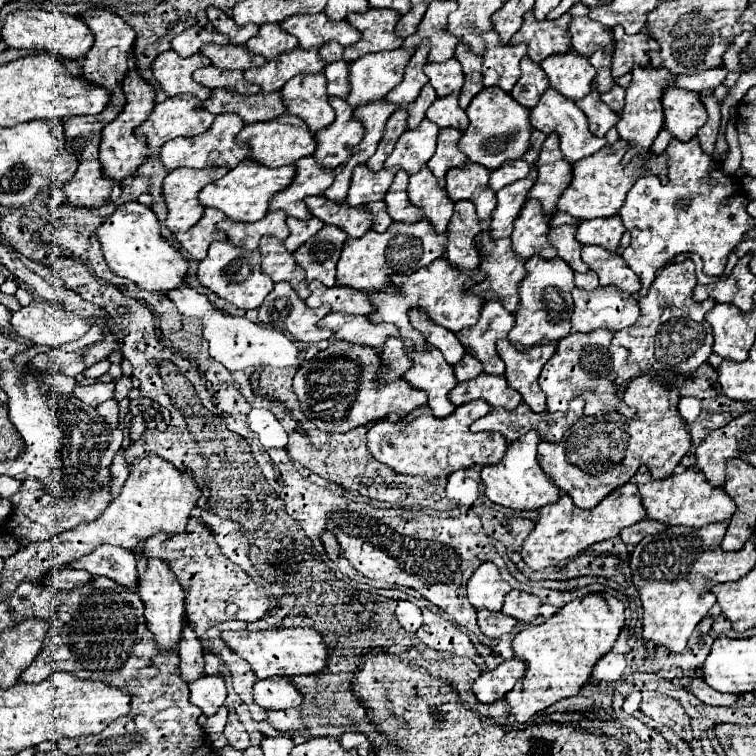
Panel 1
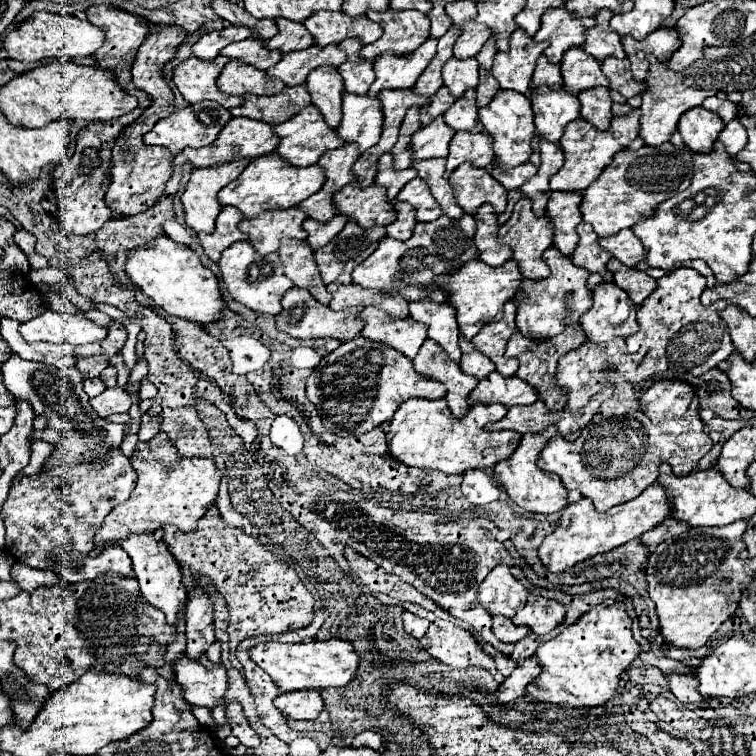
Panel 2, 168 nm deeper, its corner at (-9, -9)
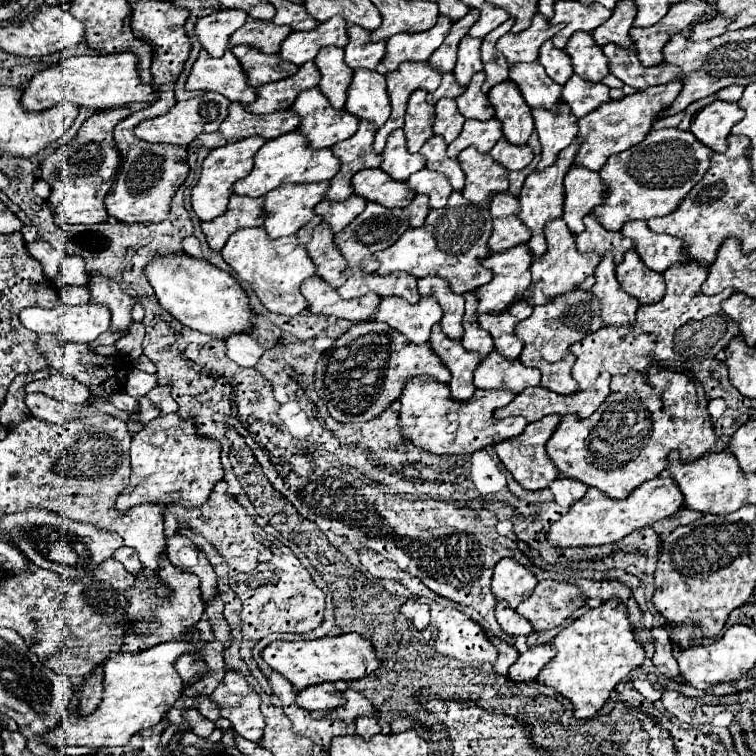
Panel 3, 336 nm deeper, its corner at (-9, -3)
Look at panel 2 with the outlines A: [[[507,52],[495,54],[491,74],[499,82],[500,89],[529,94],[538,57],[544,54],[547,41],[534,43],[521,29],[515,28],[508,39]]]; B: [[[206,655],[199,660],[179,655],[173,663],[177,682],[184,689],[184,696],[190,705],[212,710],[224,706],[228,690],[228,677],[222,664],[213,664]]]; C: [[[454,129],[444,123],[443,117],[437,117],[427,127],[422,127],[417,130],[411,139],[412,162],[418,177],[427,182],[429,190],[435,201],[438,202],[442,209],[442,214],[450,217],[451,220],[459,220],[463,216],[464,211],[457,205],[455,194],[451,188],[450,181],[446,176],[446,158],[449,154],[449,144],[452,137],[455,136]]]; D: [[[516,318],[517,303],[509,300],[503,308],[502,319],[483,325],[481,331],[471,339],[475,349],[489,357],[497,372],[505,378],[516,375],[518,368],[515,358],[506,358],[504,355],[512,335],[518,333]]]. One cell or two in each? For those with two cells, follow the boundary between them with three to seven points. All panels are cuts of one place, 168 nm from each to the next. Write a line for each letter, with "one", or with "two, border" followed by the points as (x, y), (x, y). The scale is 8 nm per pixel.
A: one
B: one
C: two, border (445, 158), (425, 158), (413, 165)
D: one

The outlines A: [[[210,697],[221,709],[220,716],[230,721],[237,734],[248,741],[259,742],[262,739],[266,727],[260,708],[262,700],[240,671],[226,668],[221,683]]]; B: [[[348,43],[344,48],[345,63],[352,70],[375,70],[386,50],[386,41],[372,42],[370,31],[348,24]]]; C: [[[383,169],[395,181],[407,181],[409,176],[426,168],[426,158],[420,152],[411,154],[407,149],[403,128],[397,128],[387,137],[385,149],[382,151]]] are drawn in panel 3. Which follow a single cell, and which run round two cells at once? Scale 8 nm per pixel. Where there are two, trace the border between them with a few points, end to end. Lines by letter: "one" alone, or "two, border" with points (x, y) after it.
A: one
B: one
C: one

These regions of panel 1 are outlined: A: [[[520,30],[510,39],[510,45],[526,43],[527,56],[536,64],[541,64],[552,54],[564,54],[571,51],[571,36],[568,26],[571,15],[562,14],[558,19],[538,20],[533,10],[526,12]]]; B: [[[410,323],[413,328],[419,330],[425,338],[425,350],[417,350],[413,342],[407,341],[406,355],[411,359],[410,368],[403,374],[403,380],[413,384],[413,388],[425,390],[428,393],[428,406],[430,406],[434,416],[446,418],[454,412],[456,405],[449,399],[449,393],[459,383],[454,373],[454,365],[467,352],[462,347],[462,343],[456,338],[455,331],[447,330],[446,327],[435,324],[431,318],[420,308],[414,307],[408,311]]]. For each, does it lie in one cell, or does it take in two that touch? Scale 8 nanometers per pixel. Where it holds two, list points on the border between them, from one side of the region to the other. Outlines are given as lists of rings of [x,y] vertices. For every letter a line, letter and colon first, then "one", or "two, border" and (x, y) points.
A: one
B: two, border (426, 342), (433, 345), (453, 367)

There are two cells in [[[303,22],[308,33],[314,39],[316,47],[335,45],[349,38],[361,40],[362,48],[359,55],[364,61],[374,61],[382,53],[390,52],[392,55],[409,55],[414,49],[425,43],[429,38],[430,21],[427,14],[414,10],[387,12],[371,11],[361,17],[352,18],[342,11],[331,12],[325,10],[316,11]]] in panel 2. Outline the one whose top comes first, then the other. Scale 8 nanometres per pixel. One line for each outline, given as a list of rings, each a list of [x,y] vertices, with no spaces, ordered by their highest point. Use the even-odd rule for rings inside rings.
[[[387,9],[387,12],[368,12],[366,17],[379,24],[383,33],[374,43],[362,46],[359,55],[364,61],[372,62],[386,52],[398,56],[409,55],[429,38],[430,21],[427,14]]]
[[[319,10],[302,22],[316,47],[325,48],[349,38],[359,39],[362,46],[365,46],[374,43],[383,33],[380,25],[368,20],[366,15],[352,18],[342,11]]]

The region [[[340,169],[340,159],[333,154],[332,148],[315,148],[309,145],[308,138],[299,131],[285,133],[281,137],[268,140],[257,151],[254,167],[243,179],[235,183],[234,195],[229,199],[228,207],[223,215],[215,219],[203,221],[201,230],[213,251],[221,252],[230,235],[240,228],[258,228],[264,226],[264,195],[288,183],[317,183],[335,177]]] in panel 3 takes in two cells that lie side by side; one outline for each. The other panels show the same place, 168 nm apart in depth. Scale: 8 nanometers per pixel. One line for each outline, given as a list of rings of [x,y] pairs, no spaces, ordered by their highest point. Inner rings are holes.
[[[291,131],[291,133],[285,133],[263,144],[255,155],[251,173],[235,183],[234,194],[259,198],[284,184],[331,180],[339,169],[340,159],[333,154],[332,148],[312,147],[309,145],[308,138],[302,136],[299,131]]]
[[[231,195],[228,207],[223,215],[203,221],[201,230],[213,251],[221,252],[230,235],[240,228],[258,228],[264,226],[264,196],[249,198],[246,195]]]

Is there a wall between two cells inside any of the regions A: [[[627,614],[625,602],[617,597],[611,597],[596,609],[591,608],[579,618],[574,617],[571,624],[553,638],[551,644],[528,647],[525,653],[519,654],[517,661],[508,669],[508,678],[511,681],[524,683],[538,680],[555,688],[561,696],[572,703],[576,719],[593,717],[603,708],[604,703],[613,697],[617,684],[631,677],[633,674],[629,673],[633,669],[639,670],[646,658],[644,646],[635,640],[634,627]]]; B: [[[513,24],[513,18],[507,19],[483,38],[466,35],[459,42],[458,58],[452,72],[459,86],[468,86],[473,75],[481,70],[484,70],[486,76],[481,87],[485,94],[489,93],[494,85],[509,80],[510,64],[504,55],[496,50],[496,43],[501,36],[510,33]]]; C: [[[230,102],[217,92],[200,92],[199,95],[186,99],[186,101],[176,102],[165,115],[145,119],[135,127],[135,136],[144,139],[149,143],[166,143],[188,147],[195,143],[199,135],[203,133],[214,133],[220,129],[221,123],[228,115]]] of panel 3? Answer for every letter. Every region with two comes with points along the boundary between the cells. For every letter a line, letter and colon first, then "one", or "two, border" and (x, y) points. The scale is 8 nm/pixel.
A: two, border (552, 644), (555, 654), (542, 667), (537, 675), (538, 679)
B: two, border (482, 38), (479, 52), (484, 69)
C: one

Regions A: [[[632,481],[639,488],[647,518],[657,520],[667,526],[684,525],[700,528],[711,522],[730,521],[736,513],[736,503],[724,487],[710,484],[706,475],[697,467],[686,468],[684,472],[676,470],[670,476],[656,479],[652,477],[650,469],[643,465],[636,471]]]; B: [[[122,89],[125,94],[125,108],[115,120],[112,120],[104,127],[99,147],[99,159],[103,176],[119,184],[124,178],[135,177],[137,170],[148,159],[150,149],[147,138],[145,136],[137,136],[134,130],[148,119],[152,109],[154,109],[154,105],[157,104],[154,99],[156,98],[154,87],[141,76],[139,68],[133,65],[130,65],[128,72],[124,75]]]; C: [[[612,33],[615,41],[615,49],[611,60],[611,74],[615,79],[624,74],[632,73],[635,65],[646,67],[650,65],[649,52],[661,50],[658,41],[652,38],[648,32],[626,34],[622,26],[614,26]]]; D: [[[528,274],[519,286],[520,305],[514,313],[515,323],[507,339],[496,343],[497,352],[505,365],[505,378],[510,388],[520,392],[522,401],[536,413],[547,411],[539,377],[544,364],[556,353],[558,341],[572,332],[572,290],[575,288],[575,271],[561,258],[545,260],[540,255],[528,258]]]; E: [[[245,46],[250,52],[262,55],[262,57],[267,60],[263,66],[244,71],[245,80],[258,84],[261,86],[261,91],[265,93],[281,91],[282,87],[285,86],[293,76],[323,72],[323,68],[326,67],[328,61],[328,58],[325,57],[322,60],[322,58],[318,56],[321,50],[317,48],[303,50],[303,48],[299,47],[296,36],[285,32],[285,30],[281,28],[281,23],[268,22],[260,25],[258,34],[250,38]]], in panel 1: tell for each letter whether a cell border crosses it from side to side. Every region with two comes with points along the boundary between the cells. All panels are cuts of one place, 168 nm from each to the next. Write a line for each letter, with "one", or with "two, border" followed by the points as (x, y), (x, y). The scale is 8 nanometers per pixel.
A: one
B: one
C: one
D: two, border (506, 339), (517, 349), (532, 347), (549, 341), (557, 341)
E: two, border (298, 47), (282, 51), (274, 59), (267, 61)

